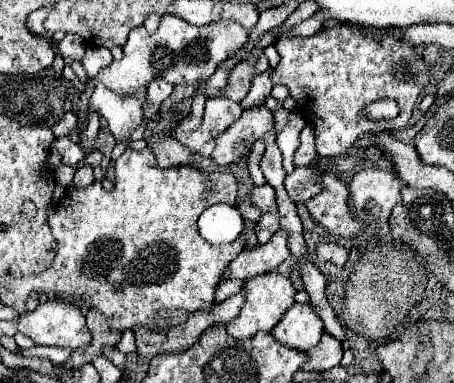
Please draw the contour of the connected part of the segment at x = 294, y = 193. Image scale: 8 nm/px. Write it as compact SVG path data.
M295 168L284 181L288 195L296 204L305 203L322 190L320 172L312 168Z

